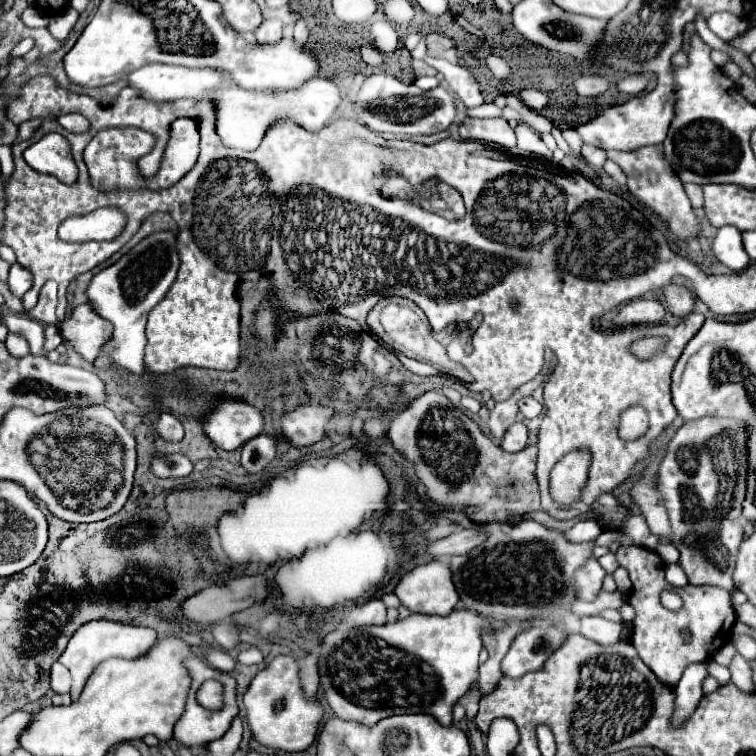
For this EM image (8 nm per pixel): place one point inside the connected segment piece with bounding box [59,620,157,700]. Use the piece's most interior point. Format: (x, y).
(102, 639)

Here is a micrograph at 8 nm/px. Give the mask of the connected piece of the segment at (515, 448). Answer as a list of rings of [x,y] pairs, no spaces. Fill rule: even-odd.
[[[517,422],[513,424],[501,440],[501,448],[507,452],[519,452],[527,446],[527,426]]]

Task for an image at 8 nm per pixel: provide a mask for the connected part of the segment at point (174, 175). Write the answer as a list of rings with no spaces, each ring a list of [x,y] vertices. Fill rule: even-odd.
[[[177,118],[171,125],[169,144],[163,154],[157,190],[173,186],[197,162],[199,130],[193,118]]]

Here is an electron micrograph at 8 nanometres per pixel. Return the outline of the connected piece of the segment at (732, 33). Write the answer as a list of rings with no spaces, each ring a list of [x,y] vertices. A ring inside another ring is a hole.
[[[717,12],[707,20],[707,24],[725,42],[735,40],[749,30],[749,20],[741,18],[741,16],[735,16],[731,12]]]

